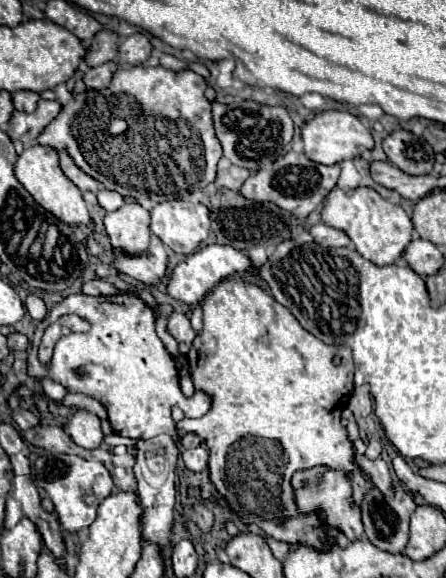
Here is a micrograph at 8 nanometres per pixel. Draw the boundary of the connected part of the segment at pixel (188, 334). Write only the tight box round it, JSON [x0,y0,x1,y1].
[167,312,195,354]

